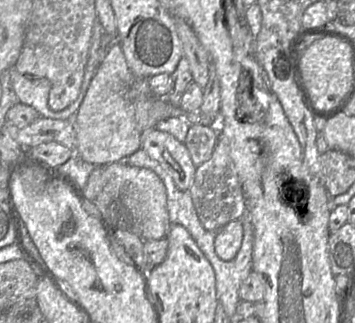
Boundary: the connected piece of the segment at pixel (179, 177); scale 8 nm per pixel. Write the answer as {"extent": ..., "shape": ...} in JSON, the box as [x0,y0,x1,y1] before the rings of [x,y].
{"extent":[141,127,196,190],"shape":[[[153,127],[141,132],[141,148],[168,172],[180,190],[190,190],[196,166],[184,143]]]}

